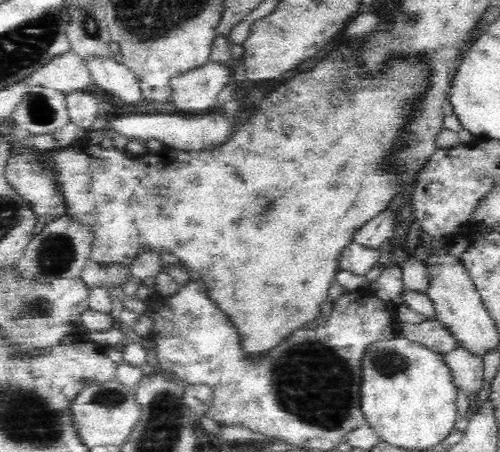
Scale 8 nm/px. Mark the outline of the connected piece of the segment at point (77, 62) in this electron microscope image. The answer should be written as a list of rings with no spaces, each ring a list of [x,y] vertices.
[[[73,51],[55,57],[28,76],[32,85],[63,92],[65,95],[90,86],[92,79],[84,59]]]

